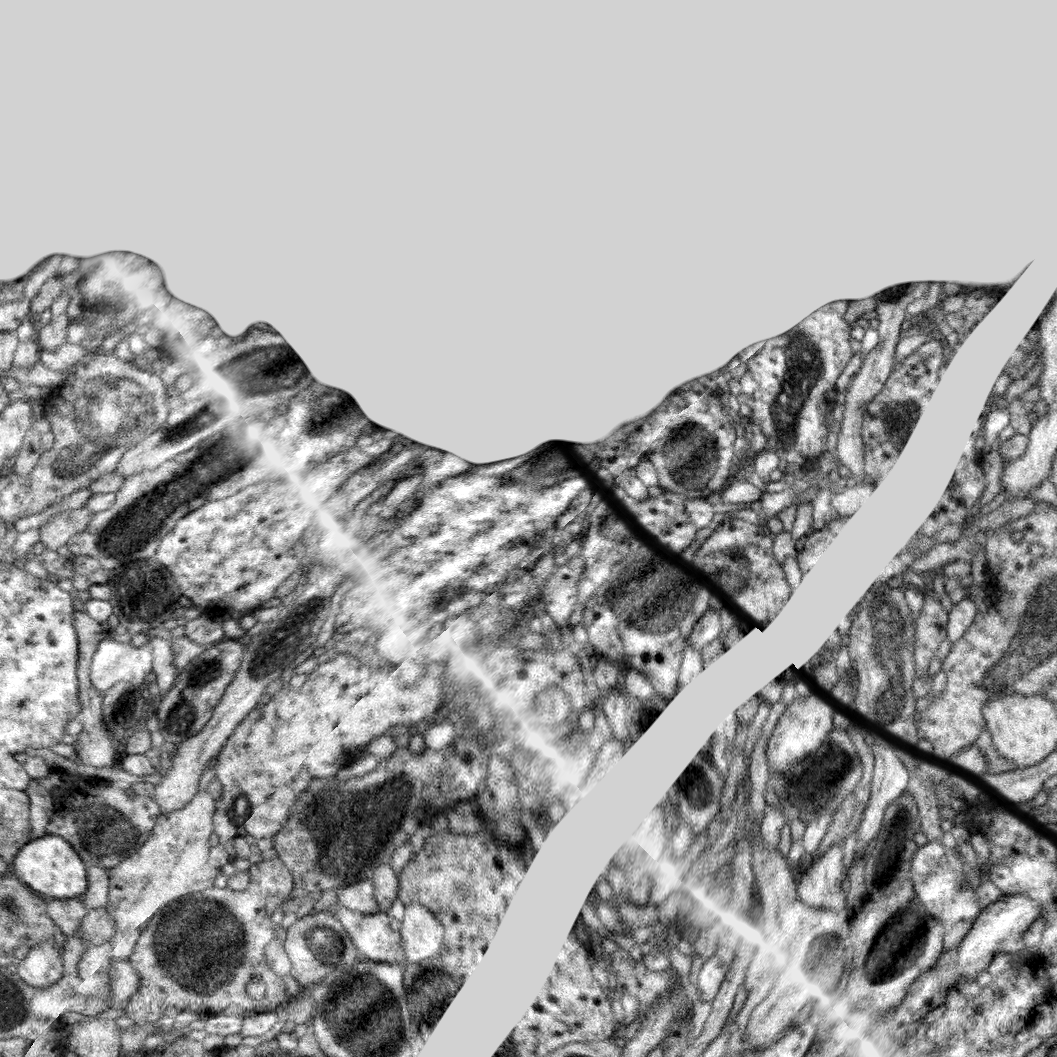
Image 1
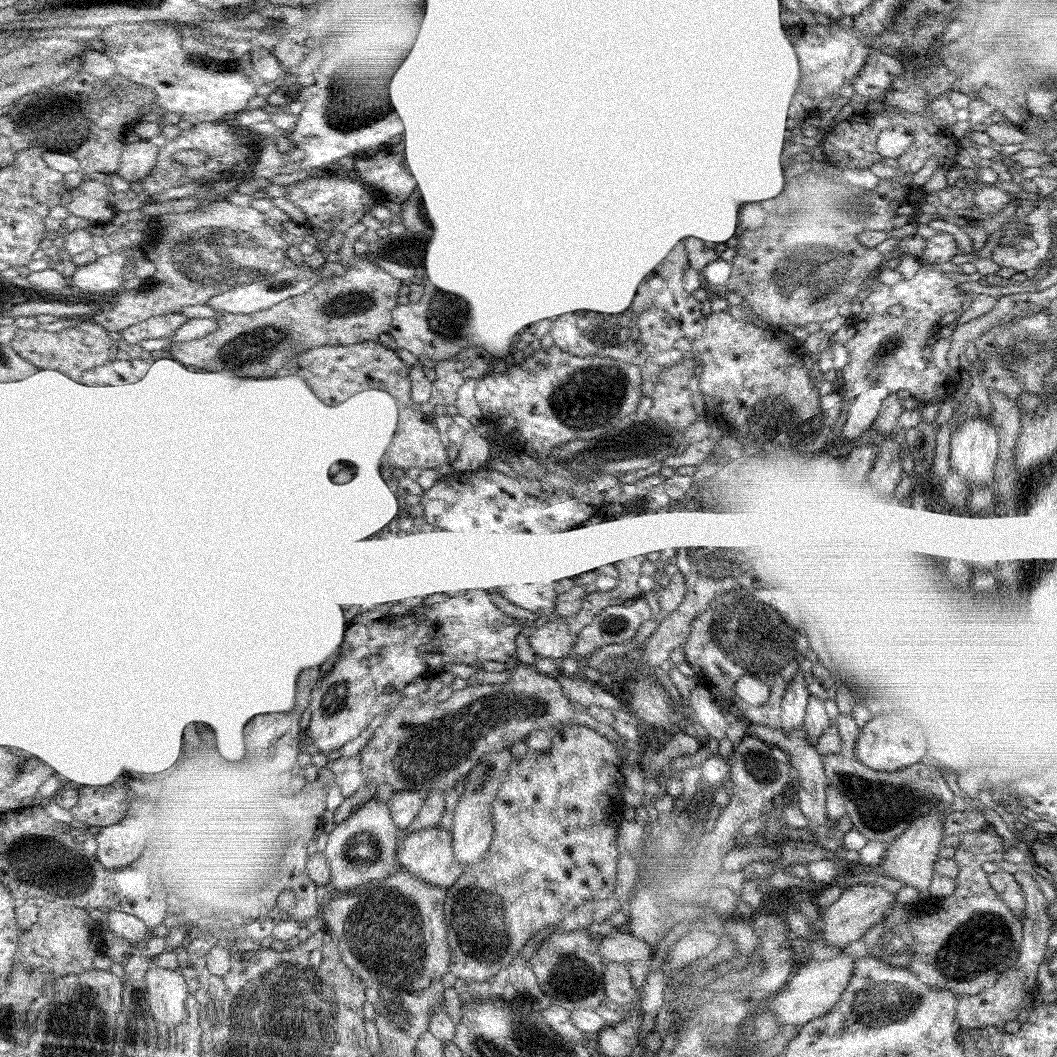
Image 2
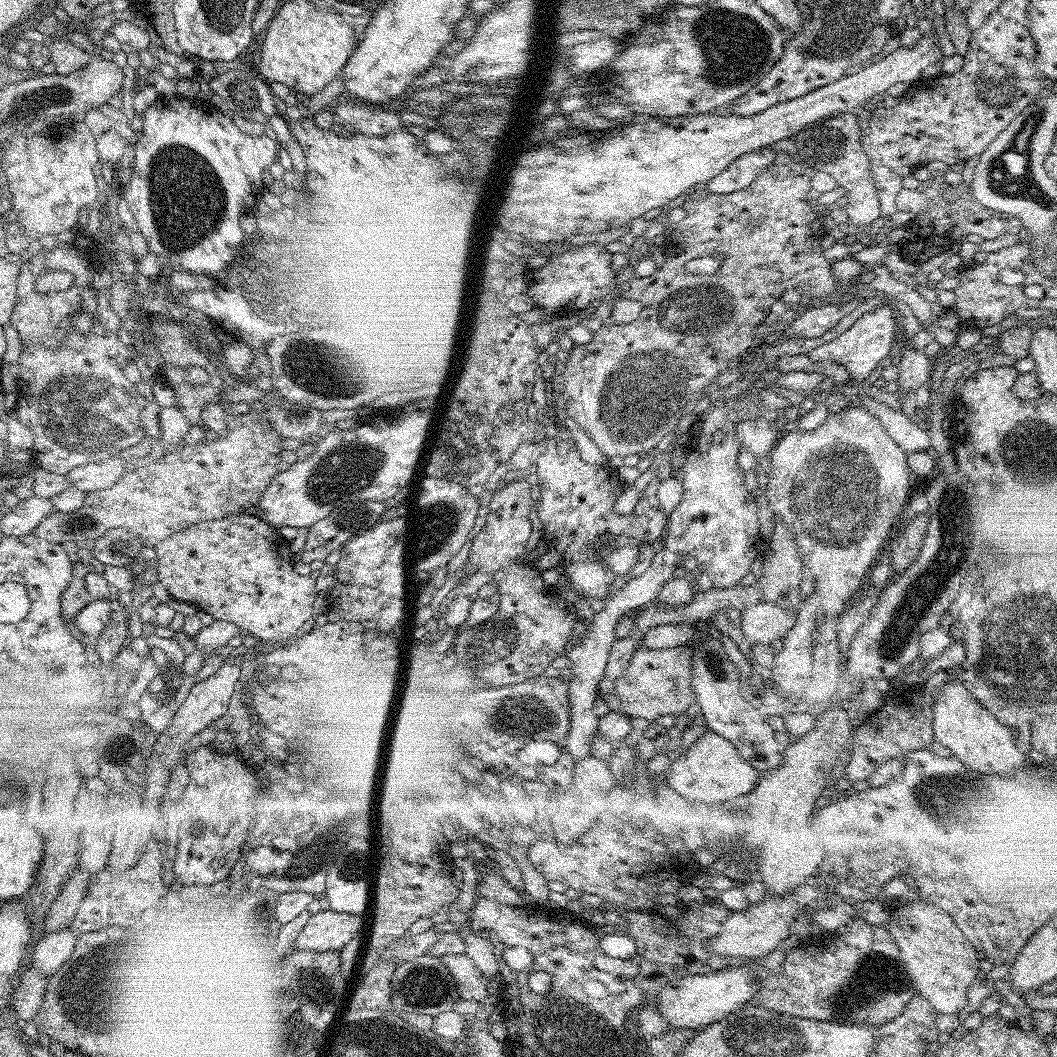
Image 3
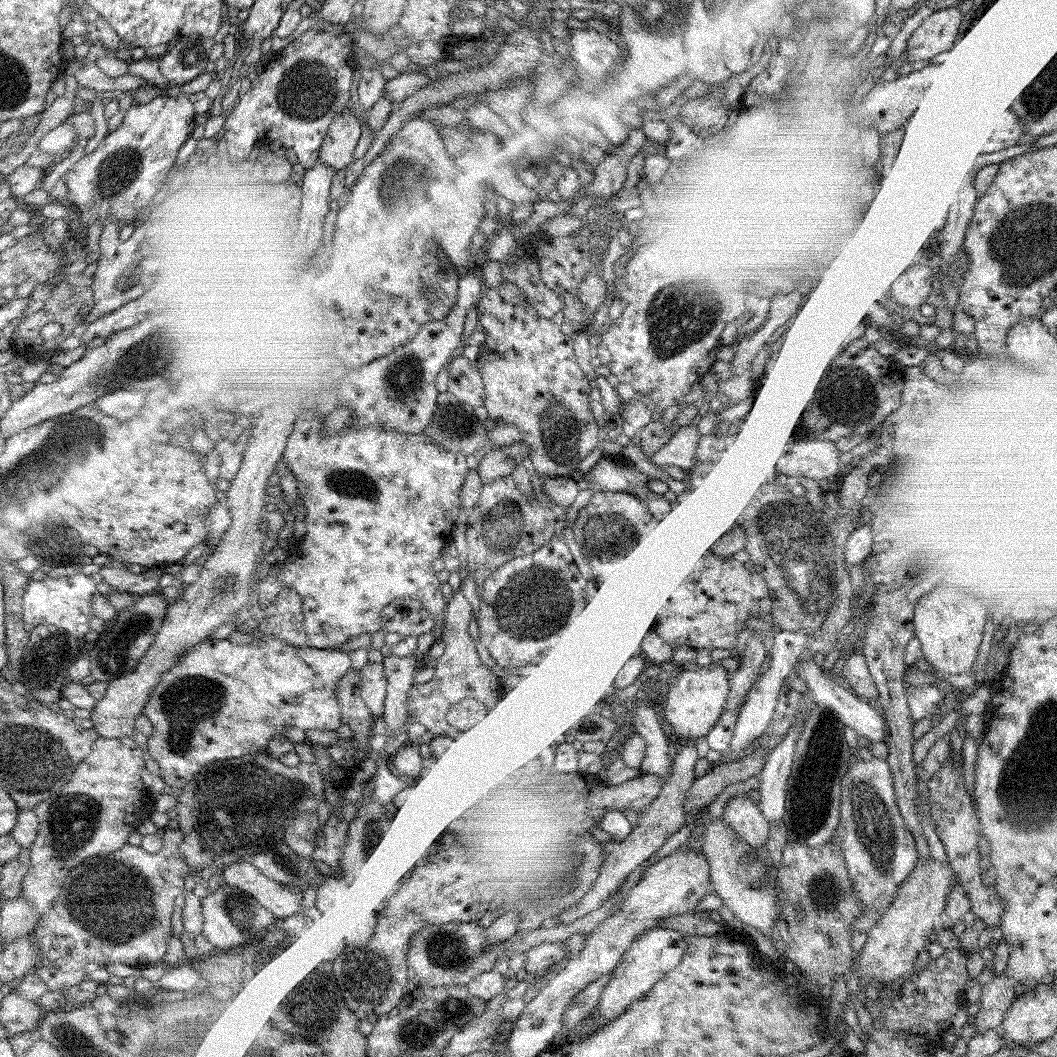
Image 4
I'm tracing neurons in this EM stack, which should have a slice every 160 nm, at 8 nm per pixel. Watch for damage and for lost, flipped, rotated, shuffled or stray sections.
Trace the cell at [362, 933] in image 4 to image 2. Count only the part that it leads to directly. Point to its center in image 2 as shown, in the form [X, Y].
[473, 824]

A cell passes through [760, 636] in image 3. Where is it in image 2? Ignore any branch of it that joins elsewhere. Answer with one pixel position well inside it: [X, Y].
[973, 450]

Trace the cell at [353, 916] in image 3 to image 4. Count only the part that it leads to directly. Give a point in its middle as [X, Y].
[282, 900]

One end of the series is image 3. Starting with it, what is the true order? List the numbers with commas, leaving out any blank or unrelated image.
3, 2, 1, 4

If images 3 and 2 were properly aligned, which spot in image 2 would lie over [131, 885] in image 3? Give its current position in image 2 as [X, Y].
[267, 750]

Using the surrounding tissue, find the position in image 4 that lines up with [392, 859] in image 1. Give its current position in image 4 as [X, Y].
[306, 832]

